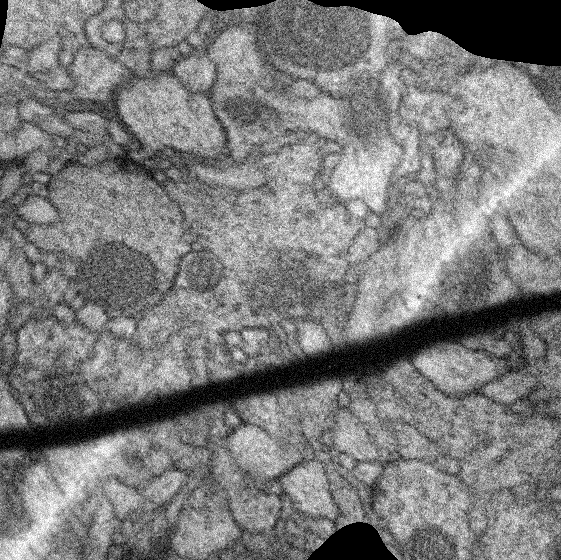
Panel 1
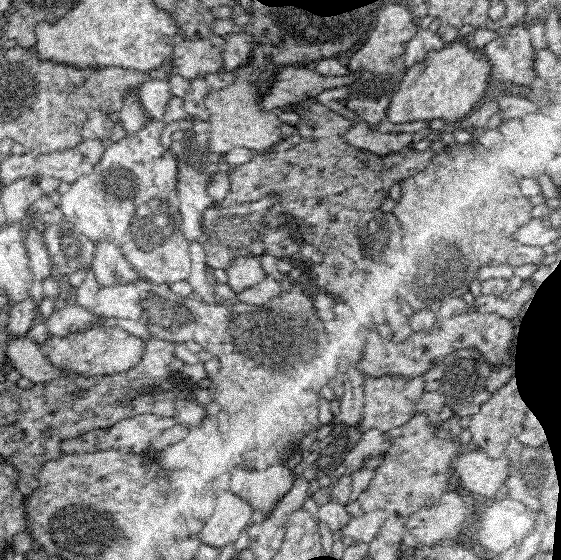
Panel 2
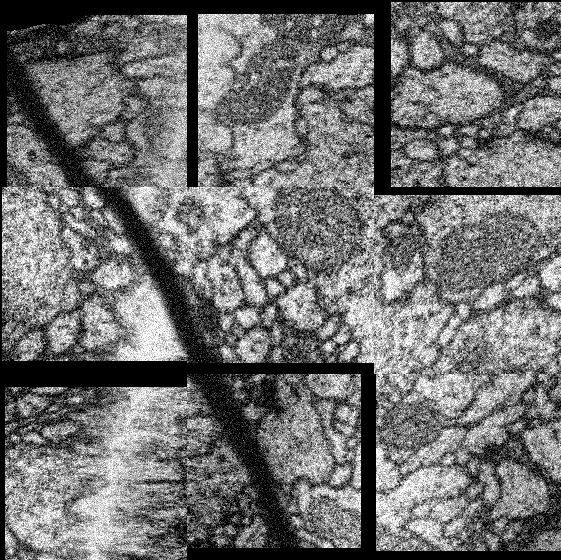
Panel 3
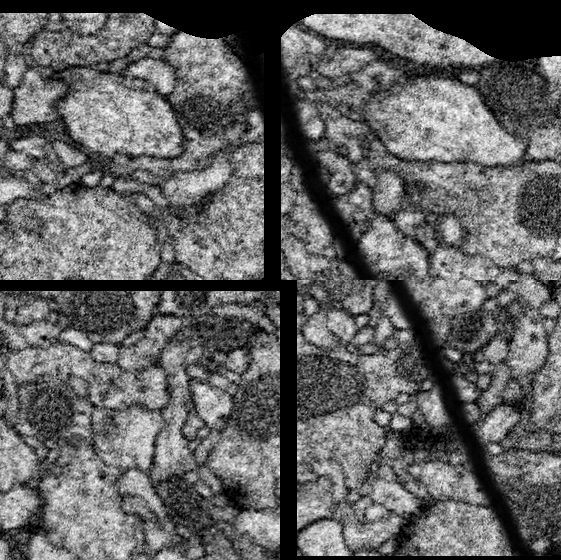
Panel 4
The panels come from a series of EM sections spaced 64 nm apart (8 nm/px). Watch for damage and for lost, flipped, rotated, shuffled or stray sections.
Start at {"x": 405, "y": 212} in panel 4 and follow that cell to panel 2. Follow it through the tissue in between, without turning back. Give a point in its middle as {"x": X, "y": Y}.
{"x": 131, "y": 115}

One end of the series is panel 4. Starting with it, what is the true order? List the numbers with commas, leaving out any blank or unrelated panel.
4, 2, 1, 3

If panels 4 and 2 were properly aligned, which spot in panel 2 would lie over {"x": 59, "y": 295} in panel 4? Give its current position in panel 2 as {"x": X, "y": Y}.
{"x": 473, "y": 264}

